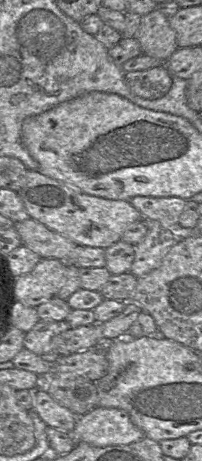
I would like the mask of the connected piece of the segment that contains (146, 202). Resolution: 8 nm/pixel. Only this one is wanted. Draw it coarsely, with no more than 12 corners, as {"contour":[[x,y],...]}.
{"contour":[[135,196],[142,217],[176,229],[186,200]]}

